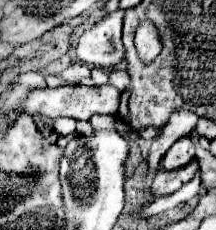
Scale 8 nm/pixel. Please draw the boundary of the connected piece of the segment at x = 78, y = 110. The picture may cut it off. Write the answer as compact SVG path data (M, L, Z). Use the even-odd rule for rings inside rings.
M62 85L56 89L34 89L26 101L18 105L18 109L26 115L40 113L46 117L70 117L76 121L88 121L94 113L114 113L118 111L120 103L120 91L112 85L102 87L82 87L82 85Z

